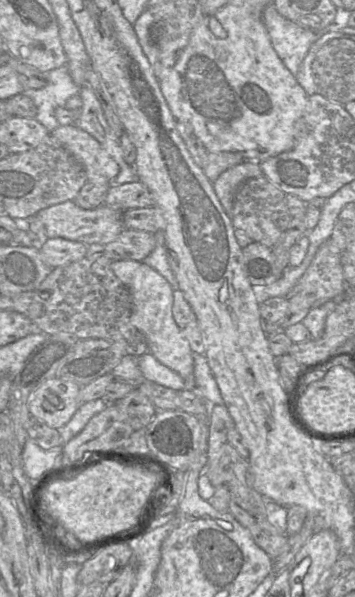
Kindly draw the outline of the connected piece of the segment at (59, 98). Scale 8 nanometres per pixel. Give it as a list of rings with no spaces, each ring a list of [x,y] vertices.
[[[67,66],[48,72],[48,83],[40,89],[28,89],[23,93],[30,97],[37,107],[35,119],[50,132],[59,126],[54,111],[65,106],[67,100],[80,93],[81,87],[76,85]]]

